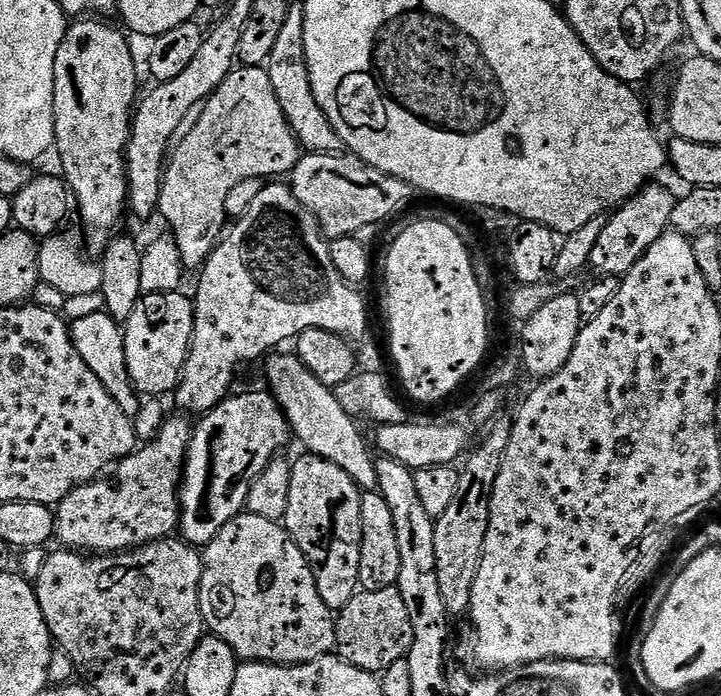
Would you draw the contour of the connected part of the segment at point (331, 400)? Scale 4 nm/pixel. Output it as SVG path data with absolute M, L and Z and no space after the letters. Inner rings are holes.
M272 354L267 357L268 363L268 384L276 401L280 404L288 418L291 431L300 438L301 442L305 444L305 449L310 450L311 455L320 456L324 460L334 462L344 472L351 472L358 474L362 468L362 464L368 460L368 444L364 441L364 436L360 433L360 428L357 421L347 410L345 410L341 397L336 397L331 387L320 381L317 376L308 369L300 360L299 356L289 354L289 356L276 356L280 354Z

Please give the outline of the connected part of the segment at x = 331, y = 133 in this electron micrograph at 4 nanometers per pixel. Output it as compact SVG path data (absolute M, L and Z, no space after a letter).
M293 6L288 12L286 22L282 26L282 34L278 34L278 42L274 42L274 50L270 50L266 61L266 71L270 78L270 84L274 86L274 94L282 106L284 116L292 132L299 140L301 149L312 152L324 152L323 154L340 154L345 151L342 138L338 130L330 122L318 106L314 98L314 90L308 73L306 62L306 46L304 45L304 9L300 6Z

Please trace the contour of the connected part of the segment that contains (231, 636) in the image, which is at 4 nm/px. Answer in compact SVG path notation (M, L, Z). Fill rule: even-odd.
M251 514L235 516L229 524L222 526L218 530L215 538L203 549L202 555L204 557L205 581L232 580L232 584L216 584L213 588L208 588L209 586L201 587L200 609L202 610L202 618L204 619L207 631L211 635L218 637L219 640L227 642L241 661L259 662L262 664L308 664L311 660L319 660L321 656L329 655L337 647L336 630L338 624L334 619L333 609L328 608L326 602L322 602L322 598L318 594L318 586L312 573L311 564L304 557L302 550L297 546L295 540L288 535L287 531L277 521L258 518Z

